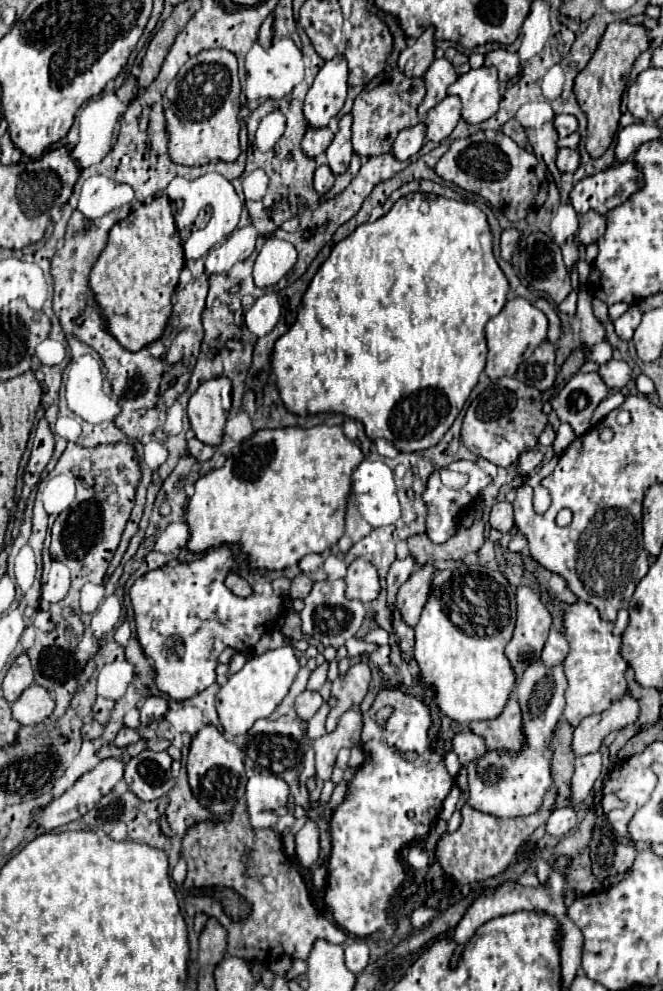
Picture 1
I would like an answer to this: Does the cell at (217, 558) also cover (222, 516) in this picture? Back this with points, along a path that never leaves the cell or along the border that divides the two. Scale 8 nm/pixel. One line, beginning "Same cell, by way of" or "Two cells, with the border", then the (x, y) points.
Two cells, with the border (202, 553), (205, 553), (206, 551), (209, 551), (210, 549), (219, 546), (226, 545), (229, 547)

